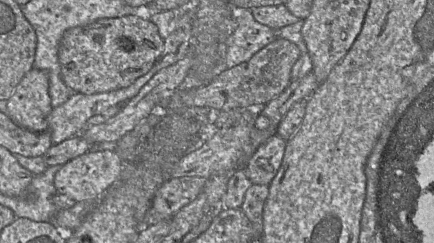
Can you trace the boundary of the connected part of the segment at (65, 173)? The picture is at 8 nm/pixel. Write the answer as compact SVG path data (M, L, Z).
M90 150L62 165L54 178L57 194L66 195L76 202L97 202L123 176L124 164L115 150Z

